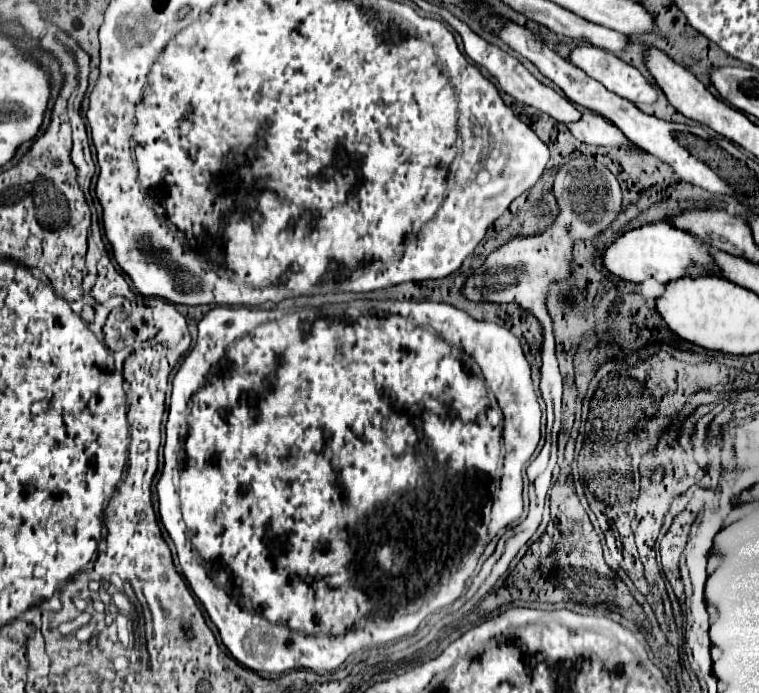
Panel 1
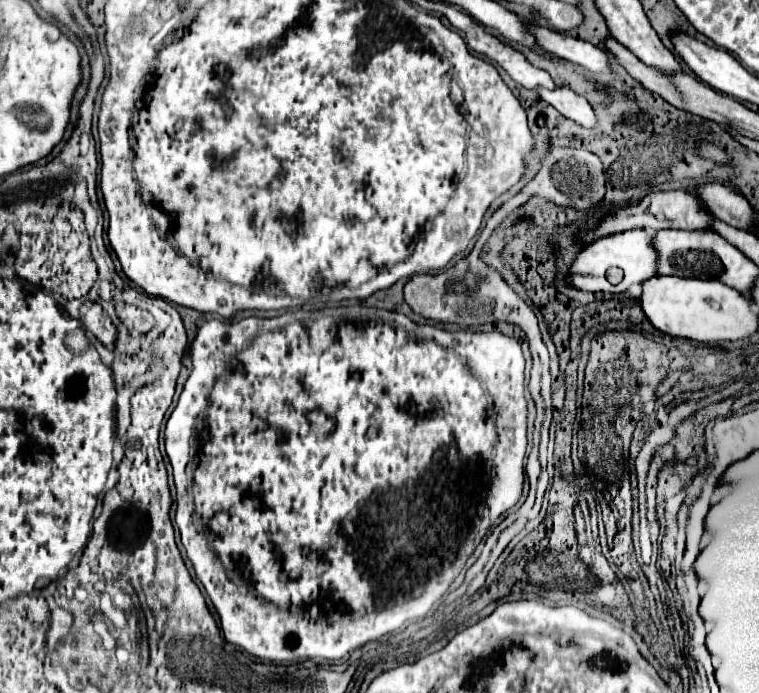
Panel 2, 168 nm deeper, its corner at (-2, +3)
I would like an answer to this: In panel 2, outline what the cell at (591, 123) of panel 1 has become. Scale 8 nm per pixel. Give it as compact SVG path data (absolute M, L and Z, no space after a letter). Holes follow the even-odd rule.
M558 87L554 91L542 89L540 97L544 101L548 101L558 113L572 119L580 127L584 127L584 129L594 129L596 127L596 113L590 107L590 103L584 97L570 91L568 87Z

